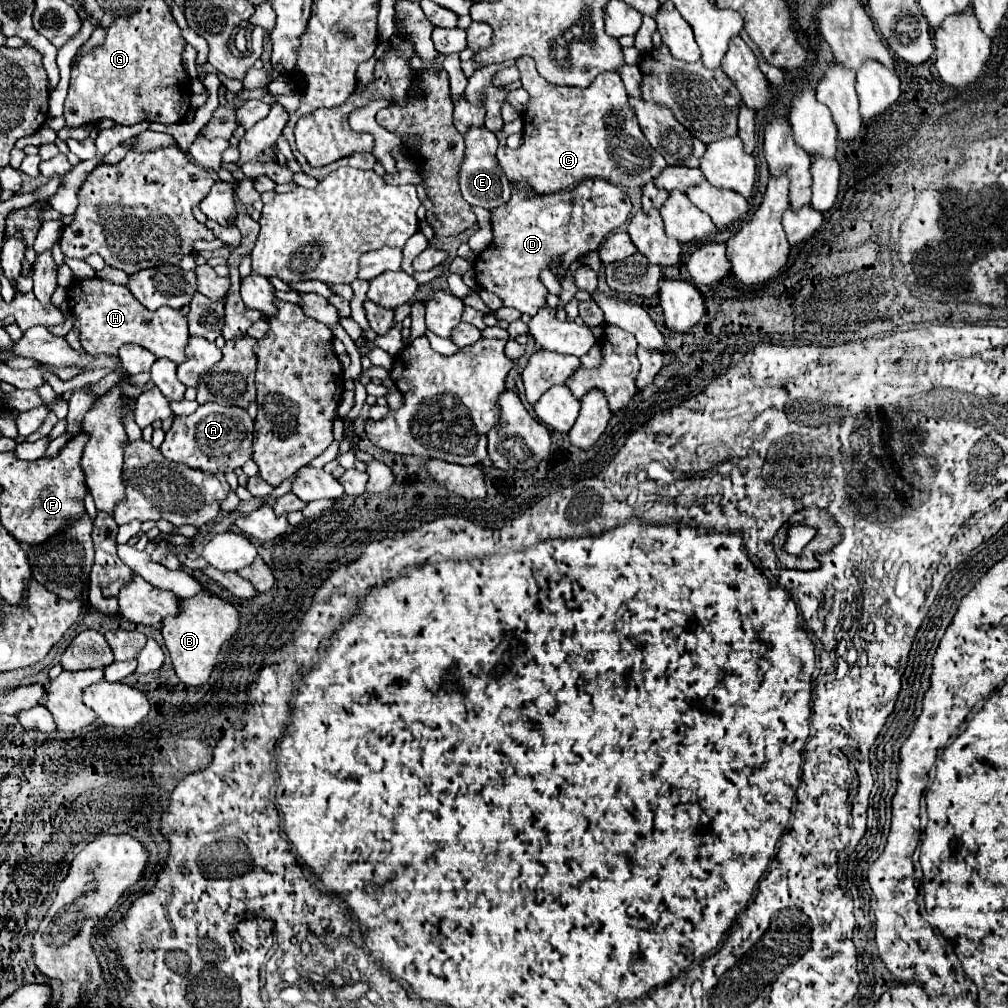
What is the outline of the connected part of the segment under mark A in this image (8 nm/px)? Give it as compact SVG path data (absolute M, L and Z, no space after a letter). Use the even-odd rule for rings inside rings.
M205 403L191 415L179 415L173 419L171 429L165 433L161 453L175 463L183 463L209 475L241 471L251 459L253 419L245 409L223 407L217 403Z

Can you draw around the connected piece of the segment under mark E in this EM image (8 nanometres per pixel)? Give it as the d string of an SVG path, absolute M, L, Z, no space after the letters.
M471 127L469 133L465 135L465 161L459 173L461 193L465 201L489 211L511 199L511 183L505 177L505 171L501 171L501 165L497 163L497 157L495 157L497 147L499 147L499 141L495 133L491 133L485 127Z

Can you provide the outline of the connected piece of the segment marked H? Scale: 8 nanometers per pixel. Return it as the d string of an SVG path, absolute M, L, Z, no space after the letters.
M75 279L69 289L69 307L75 313L75 327L79 329L81 345L91 355L115 355L121 345L135 343L155 353L157 357L167 357L177 365L185 361L185 343L189 341L187 319L177 309L161 307L157 311L147 311L129 295L125 285L115 285L103 279Z

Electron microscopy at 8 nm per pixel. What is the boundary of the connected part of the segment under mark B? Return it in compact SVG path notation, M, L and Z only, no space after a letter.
M201 593L191 599L181 601L181 613L177 617L167 617L163 621L163 641L171 653L171 661L177 677L191 687L199 687L209 681L213 671L213 655L211 655L211 631L229 631L235 633L239 629L239 611L211 593Z

